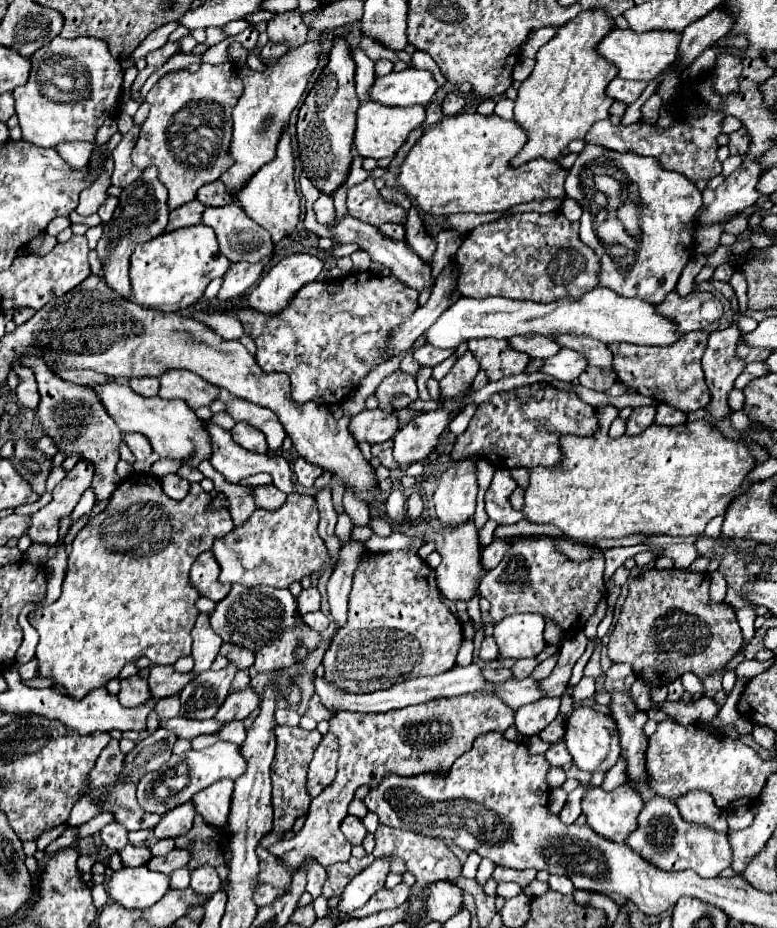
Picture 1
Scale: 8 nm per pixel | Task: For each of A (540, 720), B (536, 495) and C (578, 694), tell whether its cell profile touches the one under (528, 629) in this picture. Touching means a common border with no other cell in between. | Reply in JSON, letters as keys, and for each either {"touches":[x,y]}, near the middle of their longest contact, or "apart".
{"A":"apart","B":"apart","C":"apart"}

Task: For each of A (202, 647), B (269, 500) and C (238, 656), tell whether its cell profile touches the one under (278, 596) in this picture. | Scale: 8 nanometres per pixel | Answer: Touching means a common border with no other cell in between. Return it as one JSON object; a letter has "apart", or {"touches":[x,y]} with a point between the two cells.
{"A":{"touches":[213,629]},"B":"apart","C":{"touches":[243,647]}}

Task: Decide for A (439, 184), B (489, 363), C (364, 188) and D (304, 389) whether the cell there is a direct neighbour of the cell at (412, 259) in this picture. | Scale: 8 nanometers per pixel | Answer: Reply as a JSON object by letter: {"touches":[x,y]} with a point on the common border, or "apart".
{"A":"apart","B":"apart","C":{"touches":[361,220]},"D":{"touches":[405,283]}}

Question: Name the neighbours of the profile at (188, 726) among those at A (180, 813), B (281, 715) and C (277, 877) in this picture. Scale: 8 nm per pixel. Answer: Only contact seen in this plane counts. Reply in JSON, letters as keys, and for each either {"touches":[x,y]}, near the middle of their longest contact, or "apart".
{"A":"apart","B":"apart","C":"apart"}

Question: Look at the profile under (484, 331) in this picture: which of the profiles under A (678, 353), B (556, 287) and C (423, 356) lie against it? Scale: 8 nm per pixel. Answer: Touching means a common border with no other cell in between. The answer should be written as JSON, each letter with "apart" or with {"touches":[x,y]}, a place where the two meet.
{"A":{"touches":[645,345]},"B":{"touches":[529,300]},"C":{"touches":[440,347]}}

